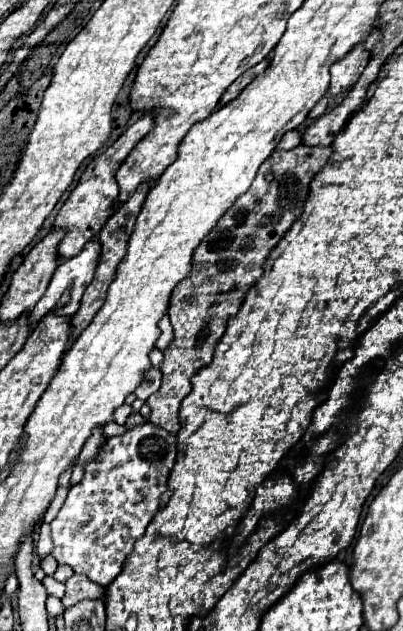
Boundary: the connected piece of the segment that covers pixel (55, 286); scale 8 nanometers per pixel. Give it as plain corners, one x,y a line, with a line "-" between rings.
85,243
85,247
81,249
81,253
77,257
71,257
67,261
63,261
57,269
55,275
43,295
43,299
33,307
29,319
31,319
31,327
37,325
47,313
55,311
61,295
69,289
69,301
63,307
63,315
73,317
77,313
81,295
85,291
85,287
91,283
97,261
99,261
99,253
101,247
99,243

